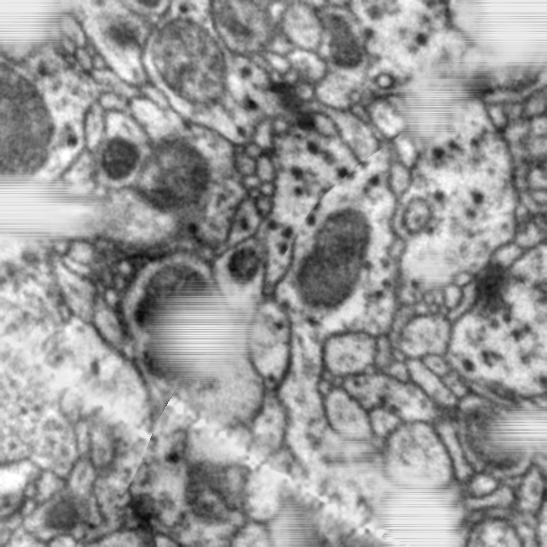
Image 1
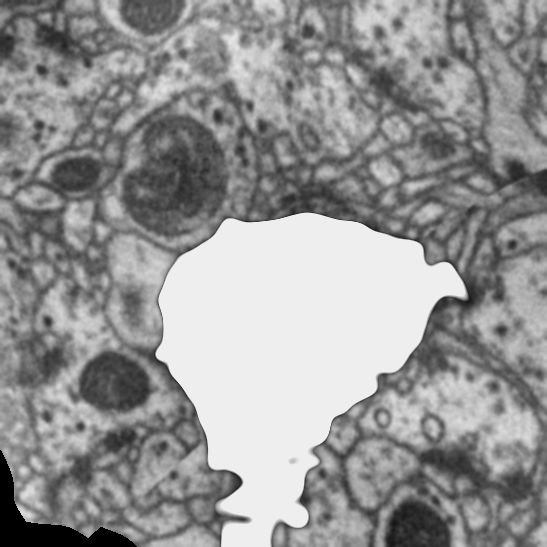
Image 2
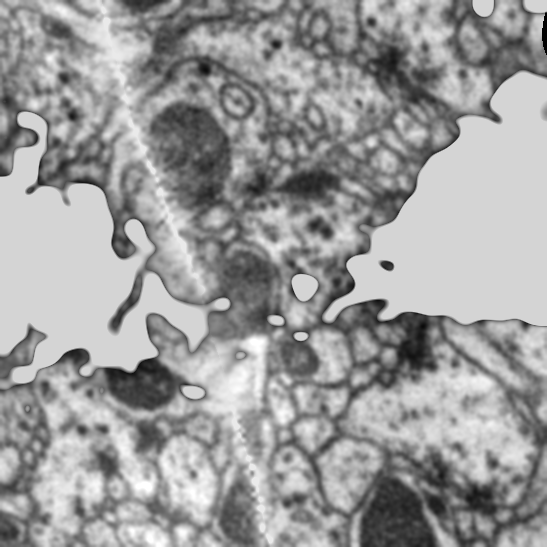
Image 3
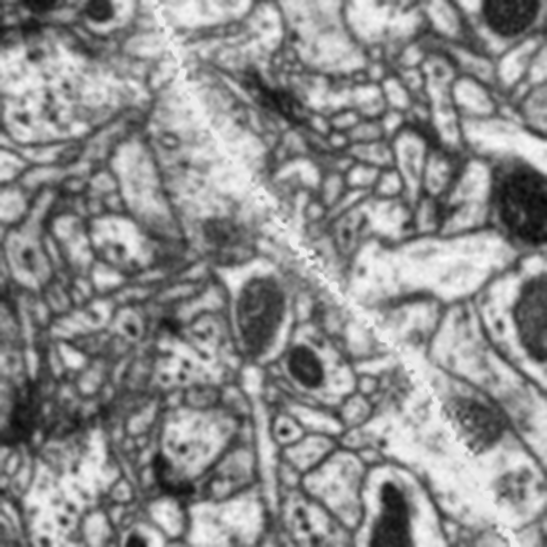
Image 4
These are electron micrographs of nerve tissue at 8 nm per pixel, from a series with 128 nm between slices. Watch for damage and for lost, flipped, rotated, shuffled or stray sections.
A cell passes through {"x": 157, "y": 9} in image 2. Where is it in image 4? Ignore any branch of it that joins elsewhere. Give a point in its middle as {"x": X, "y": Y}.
{"x": 106, "y": 9}

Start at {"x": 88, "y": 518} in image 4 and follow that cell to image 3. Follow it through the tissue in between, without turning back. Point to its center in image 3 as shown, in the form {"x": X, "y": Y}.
{"x": 103, "y": 538}

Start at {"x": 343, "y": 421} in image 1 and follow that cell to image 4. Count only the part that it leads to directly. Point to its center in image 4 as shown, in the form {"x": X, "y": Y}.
{"x": 313, "y": 448}

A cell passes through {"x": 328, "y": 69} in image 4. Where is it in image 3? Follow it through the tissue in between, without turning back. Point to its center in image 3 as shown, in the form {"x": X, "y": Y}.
{"x": 339, "y": 2}

